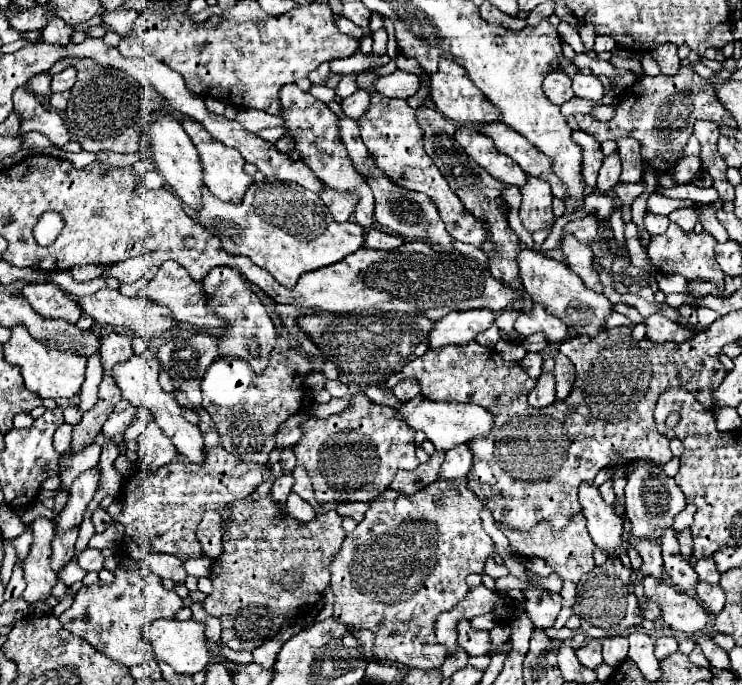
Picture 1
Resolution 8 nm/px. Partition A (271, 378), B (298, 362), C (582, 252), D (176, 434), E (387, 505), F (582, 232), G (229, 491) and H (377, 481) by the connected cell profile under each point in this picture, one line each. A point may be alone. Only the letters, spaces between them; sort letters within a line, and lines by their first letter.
A B
C
D
E
F
G
H

